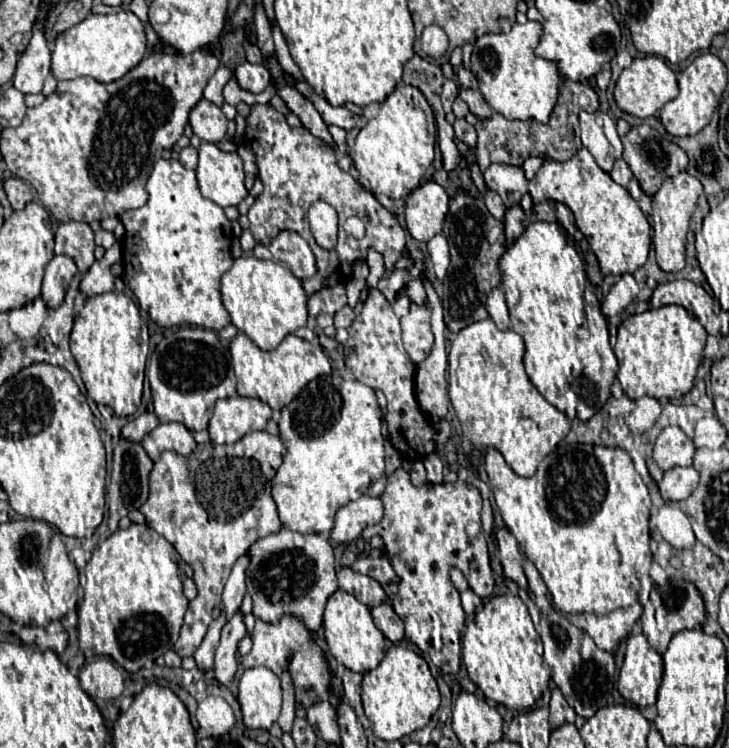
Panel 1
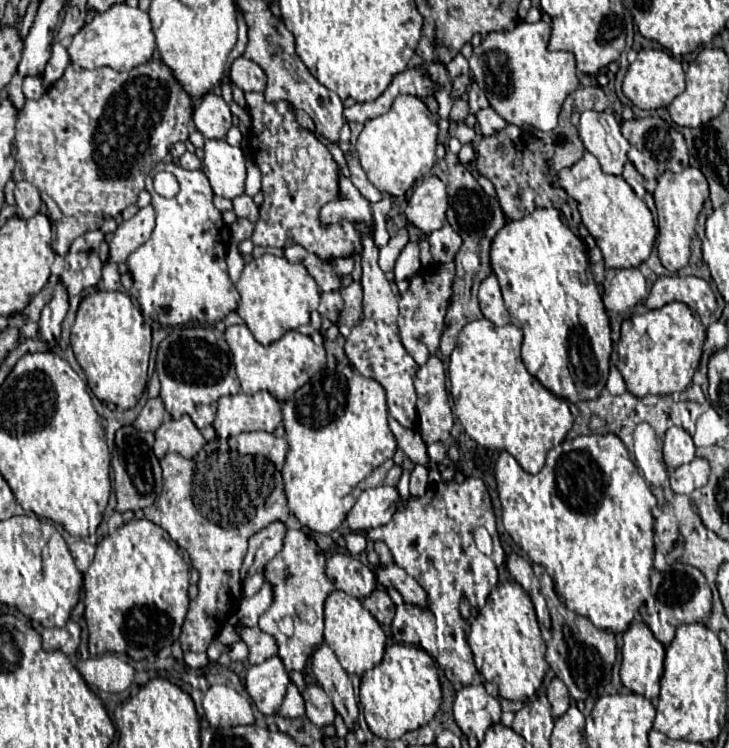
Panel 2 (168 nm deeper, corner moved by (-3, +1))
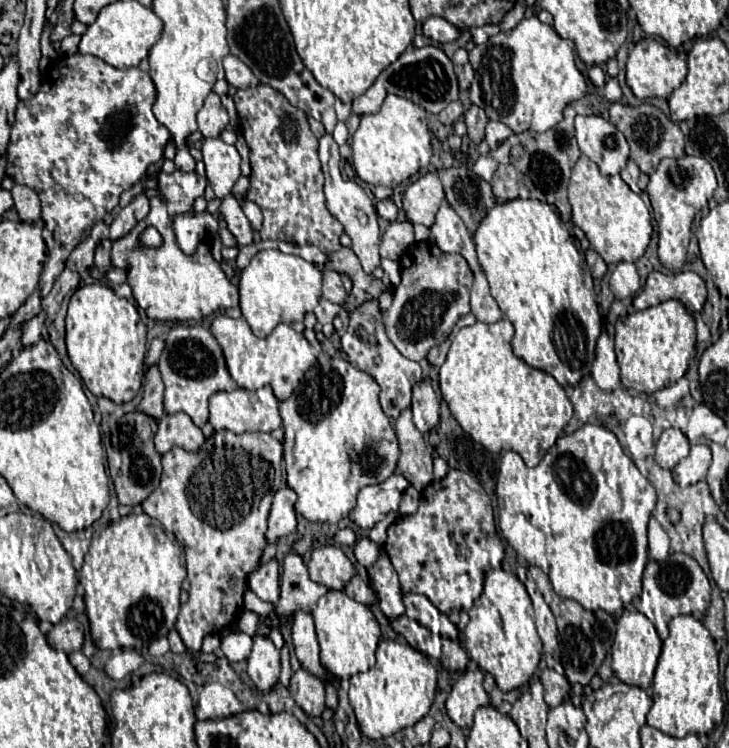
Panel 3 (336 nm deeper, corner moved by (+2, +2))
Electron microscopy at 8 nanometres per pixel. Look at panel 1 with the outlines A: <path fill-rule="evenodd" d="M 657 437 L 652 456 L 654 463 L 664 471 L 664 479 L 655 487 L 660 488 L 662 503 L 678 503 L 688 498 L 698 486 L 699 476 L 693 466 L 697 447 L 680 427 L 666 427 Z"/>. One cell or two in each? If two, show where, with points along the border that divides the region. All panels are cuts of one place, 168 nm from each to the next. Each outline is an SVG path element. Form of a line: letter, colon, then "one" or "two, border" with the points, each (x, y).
A: two, border (692, 466), (674, 466), (664, 471)

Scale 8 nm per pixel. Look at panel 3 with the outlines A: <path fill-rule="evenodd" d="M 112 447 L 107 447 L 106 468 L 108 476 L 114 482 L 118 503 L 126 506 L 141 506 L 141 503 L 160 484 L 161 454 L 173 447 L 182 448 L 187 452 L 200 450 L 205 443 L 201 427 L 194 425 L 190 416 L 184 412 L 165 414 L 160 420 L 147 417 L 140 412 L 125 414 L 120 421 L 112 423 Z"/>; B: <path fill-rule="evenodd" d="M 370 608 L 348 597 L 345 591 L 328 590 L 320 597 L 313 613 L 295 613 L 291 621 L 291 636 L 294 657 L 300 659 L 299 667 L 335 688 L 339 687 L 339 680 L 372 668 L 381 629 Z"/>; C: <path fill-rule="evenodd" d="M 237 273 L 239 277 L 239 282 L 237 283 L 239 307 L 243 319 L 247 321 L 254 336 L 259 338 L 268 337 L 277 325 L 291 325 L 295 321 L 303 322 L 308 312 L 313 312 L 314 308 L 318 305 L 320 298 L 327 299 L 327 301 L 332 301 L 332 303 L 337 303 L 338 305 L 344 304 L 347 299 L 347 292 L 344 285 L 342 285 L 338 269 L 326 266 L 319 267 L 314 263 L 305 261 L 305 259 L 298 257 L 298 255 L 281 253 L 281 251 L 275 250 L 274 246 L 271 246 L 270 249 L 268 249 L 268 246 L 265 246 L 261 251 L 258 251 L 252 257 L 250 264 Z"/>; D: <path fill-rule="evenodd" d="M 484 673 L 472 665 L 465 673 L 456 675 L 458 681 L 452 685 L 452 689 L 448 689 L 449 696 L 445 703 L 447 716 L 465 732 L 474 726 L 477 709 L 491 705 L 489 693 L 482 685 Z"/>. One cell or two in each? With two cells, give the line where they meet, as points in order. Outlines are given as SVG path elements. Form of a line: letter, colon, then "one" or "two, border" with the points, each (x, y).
A: two, border (157, 420), (152, 442), (155, 450), (160, 454)
B: two, border (311, 613), (319, 645), (319, 658), (339, 679)
C: two, border (320, 267), (321, 282), (321, 297)
D: one

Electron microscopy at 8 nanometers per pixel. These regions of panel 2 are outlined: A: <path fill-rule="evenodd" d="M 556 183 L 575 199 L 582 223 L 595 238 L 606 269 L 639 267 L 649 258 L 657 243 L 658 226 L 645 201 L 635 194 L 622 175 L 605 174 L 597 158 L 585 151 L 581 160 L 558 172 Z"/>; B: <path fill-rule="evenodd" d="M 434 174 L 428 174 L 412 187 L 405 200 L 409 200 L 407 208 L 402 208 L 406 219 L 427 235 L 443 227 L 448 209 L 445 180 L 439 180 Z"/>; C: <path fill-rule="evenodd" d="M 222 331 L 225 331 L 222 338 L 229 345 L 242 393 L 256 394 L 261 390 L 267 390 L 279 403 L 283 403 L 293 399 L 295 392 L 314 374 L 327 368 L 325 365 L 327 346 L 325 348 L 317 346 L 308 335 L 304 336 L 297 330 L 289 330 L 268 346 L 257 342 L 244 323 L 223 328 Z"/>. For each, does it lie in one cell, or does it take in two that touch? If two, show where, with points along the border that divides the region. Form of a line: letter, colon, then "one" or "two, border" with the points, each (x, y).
A: one
B: one
C: one

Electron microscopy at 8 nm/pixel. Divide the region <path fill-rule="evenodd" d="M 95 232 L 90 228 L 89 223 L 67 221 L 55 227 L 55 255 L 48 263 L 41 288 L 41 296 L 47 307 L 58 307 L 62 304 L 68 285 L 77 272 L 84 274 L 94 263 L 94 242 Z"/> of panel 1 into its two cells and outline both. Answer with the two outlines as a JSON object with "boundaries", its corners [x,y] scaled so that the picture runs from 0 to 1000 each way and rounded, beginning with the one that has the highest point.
{"boundaries":[[[[92,295],[75,303],[75,340],[92,341],[115,366],[129,352],[130,310],[122,298]]],[[[75,340],[66,352],[56,385],[56,396],[64,410],[80,410],[85,406],[93,381],[104,368],[107,358],[99,345]]]]}

